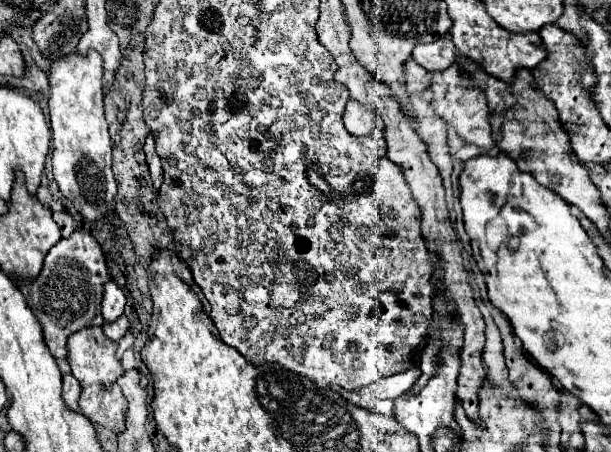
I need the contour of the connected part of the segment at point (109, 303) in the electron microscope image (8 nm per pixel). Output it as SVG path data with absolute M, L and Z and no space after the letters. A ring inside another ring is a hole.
M108 280L104 286L104 298L102 298L102 316L104 322L114 322L124 312L126 296L122 288L116 284L116 280Z

